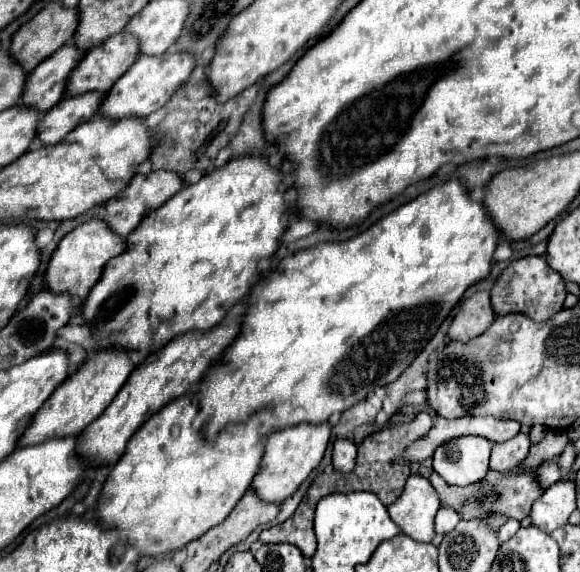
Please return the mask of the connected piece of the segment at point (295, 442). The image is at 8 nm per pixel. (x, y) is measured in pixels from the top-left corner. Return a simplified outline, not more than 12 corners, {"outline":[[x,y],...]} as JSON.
{"outline":[[330,422],[272,432],[252,488],[282,502],[320,464]]}

